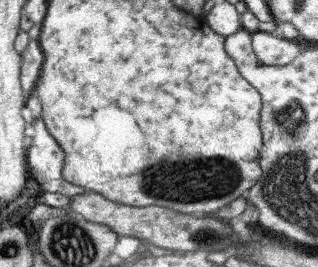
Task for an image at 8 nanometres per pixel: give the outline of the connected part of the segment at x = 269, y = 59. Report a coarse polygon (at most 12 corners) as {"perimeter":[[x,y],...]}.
{"perimeter":[[250,33],[256,60],[289,64],[302,51],[281,36]]}

